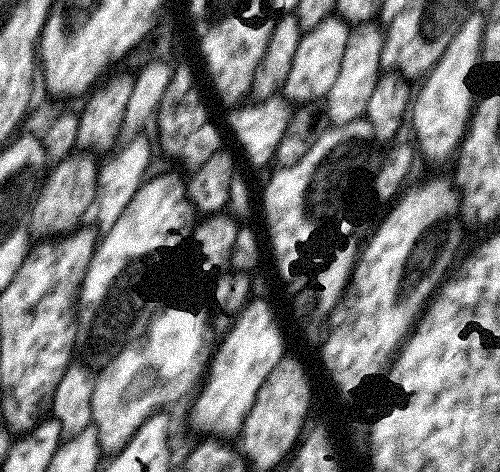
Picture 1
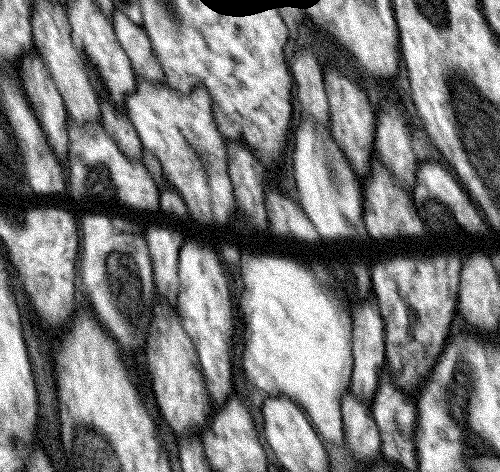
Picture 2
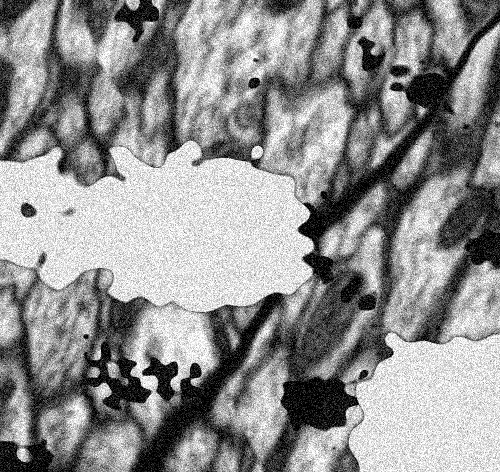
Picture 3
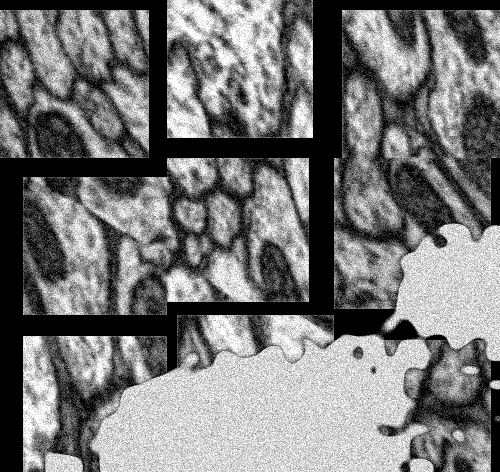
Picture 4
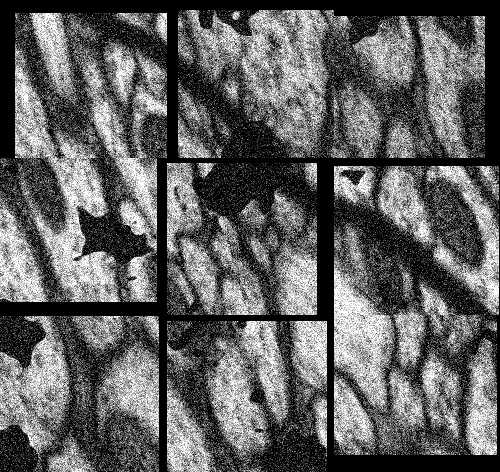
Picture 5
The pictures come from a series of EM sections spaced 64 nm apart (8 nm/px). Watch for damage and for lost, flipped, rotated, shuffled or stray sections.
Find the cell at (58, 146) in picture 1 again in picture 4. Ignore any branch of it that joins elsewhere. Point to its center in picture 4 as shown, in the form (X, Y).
(396, 147)

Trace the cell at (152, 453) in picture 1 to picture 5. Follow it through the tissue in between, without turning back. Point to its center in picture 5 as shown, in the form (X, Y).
(348, 421)

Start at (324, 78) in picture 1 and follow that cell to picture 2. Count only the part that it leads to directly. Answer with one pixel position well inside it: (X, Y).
(109, 66)

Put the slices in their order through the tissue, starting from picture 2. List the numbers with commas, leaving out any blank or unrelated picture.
2, 5, 3, 4, 1

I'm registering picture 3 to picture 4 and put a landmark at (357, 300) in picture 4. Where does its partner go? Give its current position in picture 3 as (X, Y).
(86, 303)

